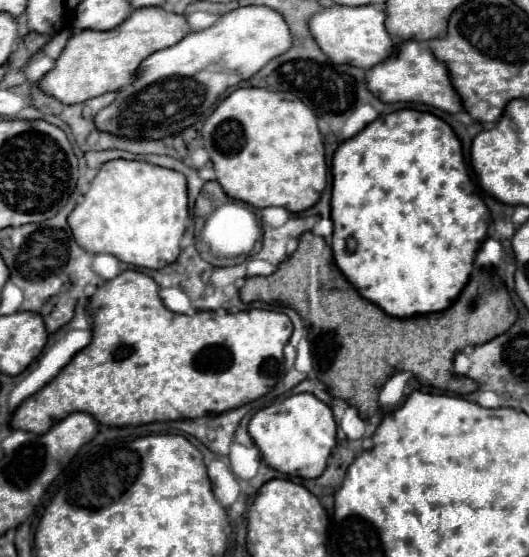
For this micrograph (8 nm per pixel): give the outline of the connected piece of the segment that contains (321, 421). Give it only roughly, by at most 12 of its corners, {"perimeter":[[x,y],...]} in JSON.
{"perimeter":[[294,394],[250,418],[270,468],[318,478],[336,446],[332,410]]}

